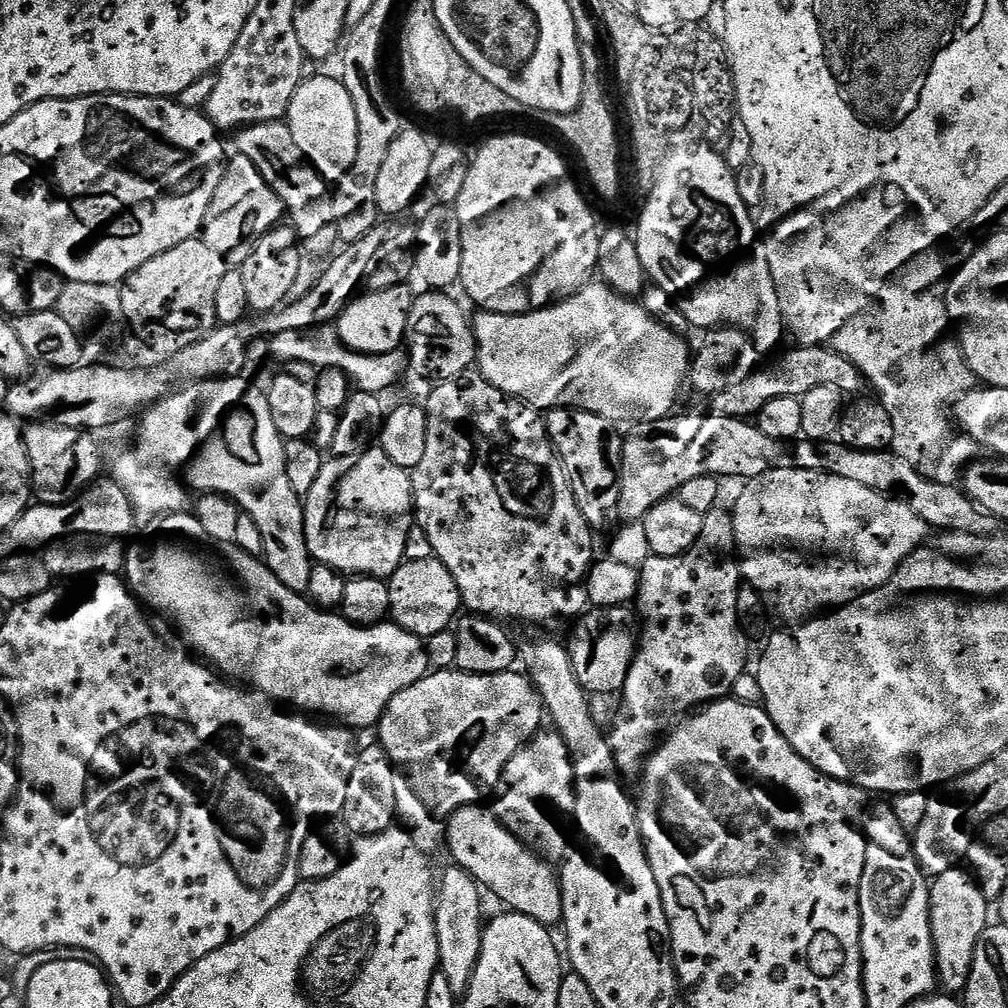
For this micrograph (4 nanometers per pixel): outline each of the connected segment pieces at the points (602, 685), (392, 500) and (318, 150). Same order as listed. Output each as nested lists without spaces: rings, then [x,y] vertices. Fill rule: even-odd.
[[[631,607],[592,608],[571,625],[572,633],[566,647],[572,659],[572,669],[585,692],[623,693],[626,674],[636,657],[638,647],[638,616]]]
[[[379,450],[360,453],[355,458],[332,458],[325,463],[314,490],[303,497],[306,546],[316,564],[330,566],[335,572],[354,576],[387,578],[400,569],[406,559],[408,531],[414,528],[412,478],[409,469],[394,466]]]
[[[309,75],[300,83],[294,98],[288,107],[286,122],[290,132],[294,134],[294,142],[302,149],[304,157],[320,172],[320,177],[335,182],[354,166],[354,158],[358,155],[358,114],[354,112],[354,102],[346,90],[346,86],[336,77]]]

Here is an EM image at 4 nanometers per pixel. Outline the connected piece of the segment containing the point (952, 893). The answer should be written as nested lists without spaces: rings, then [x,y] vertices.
[[[960,866],[946,870],[946,874],[935,877],[931,881],[928,893],[930,926],[936,951],[936,974],[945,993],[960,994],[963,993],[970,978],[978,938],[982,938],[985,928],[990,923],[988,917],[990,901],[982,894],[971,871]]]

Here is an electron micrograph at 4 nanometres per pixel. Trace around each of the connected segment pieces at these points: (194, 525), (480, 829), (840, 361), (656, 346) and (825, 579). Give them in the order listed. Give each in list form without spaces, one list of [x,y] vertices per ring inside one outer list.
[[[175,512],[173,516],[161,516],[155,521],[154,527],[156,529],[153,532],[146,533],[133,548],[131,545],[127,549],[123,571],[126,583],[149,609],[152,607],[154,611],[161,612],[164,616],[169,616],[176,623],[177,630],[184,635],[185,642],[189,644],[187,647],[193,653],[201,652],[201,654],[196,654],[203,657],[213,669],[219,670],[225,677],[231,678],[236,682],[247,682],[255,691],[261,692],[269,700],[279,702],[284,706],[291,706],[301,713],[329,712],[336,719],[333,721],[339,722],[349,729],[357,730],[356,728],[375,729],[380,723],[386,706],[394,698],[394,694],[414,686],[414,682],[418,682],[423,676],[429,675],[430,665],[428,663],[427,650],[425,641],[421,637],[402,630],[394,622],[381,622],[371,626],[361,626],[352,624],[344,619],[343,615],[337,614],[335,611],[317,608],[311,600],[305,598],[301,593],[282,586],[282,582],[278,582],[278,578],[271,572],[268,565],[261,562],[257,557],[246,554],[241,548],[236,547],[235,543],[216,543],[215,540],[209,539],[206,531],[202,528],[202,523],[195,514]]]
[[[483,803],[462,806],[454,810],[454,814],[449,816],[443,825],[444,840],[448,843],[449,854],[452,855],[451,863],[474,877],[485,893],[493,892],[505,904],[503,906],[505,909],[521,912],[523,916],[529,916],[531,920],[536,920],[545,926],[559,925],[564,919],[564,906],[560,893],[560,878],[554,871],[553,865],[521,843],[510,829],[504,827],[500,817],[491,807],[484,807],[488,806]]]
[[[818,344],[792,346],[785,356],[779,356],[775,357],[777,360],[773,364],[765,363],[753,370],[746,382],[738,382],[738,386],[730,386],[724,392],[711,397],[711,411],[721,416],[756,418],[759,417],[762,406],[766,406],[766,402],[774,402],[774,398],[805,396],[818,386],[834,386],[845,394],[860,394],[865,391],[863,388],[866,388],[866,381],[858,366],[854,366],[850,358],[838,354],[830,347]]]
[[[589,282],[580,291],[572,296],[566,296],[563,300],[546,308],[538,308],[535,312],[525,312],[519,316],[503,316],[497,312],[477,311],[472,320],[472,329],[476,335],[476,359],[478,361],[479,375],[486,382],[490,382],[498,390],[502,390],[507,396],[514,396],[522,400],[530,407],[537,410],[549,410],[554,408],[579,408],[582,411],[590,411],[602,418],[615,421],[616,412],[621,412],[631,422],[647,422],[649,420],[663,420],[673,411],[676,399],[680,396],[680,387],[686,384],[690,376],[690,365],[694,359],[693,353],[688,353],[688,344],[685,337],[679,332],[662,326],[662,322],[655,320],[644,309],[643,303],[627,296],[621,296],[604,282]]]
[[[770,470],[770,474],[762,474],[761,476],[754,477],[753,480],[747,481],[743,485],[744,489],[740,492],[740,497],[736,500],[736,505],[730,508],[732,514],[732,521],[734,522],[734,534],[736,535],[736,546],[738,549],[738,559],[740,562],[740,570],[743,579],[747,581],[751,587],[755,588],[759,592],[761,599],[765,605],[771,611],[776,611],[778,615],[784,619],[784,622],[804,622],[809,618],[815,617],[817,614],[823,613],[825,610],[835,610],[840,607],[841,604],[849,604],[852,600],[857,600],[862,594],[866,594],[872,588],[880,588],[893,576],[898,570],[898,566],[902,566],[902,562],[906,558],[910,558],[910,554],[914,554],[914,550],[918,550],[929,539],[930,529],[926,522],[922,522],[922,518],[918,518],[918,514],[914,514],[914,510],[910,510],[910,506],[902,506],[902,502],[897,500],[889,500],[887,496],[882,496],[880,493],[874,490],[868,489],[866,486],[862,486],[859,482],[849,482],[847,478],[838,478],[834,474],[822,474],[821,472],[815,472],[814,470]]]

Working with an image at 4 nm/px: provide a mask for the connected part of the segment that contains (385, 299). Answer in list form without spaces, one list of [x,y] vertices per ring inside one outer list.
[[[399,284],[390,290],[364,292],[349,300],[344,312],[335,322],[335,328],[345,347],[366,355],[395,352],[405,343],[408,319],[412,309],[414,292],[408,284]]]

